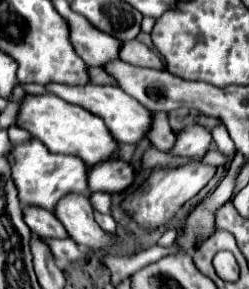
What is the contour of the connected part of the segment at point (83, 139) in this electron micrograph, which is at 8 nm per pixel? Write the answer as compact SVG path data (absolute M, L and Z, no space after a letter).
M26 94L20 100L16 124L18 124L18 128L30 132L32 138L40 140L50 152L78 156L88 166L92 166L100 160L106 160L110 156L116 156L116 148L118 148L116 140L110 136L104 122L98 116L90 114L88 110L68 104L54 94L40 94L40 96Z

